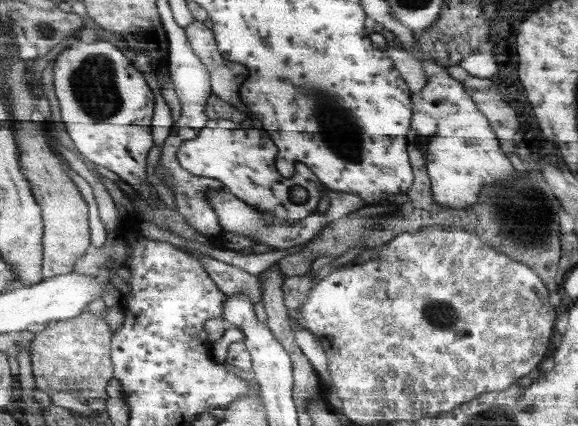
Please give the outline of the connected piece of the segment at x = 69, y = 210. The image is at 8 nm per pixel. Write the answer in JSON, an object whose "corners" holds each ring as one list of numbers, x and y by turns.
{"corners":[[46,146,38,148,24,148,22,150,22,168,26,176,32,182,34,196,38,198,38,204,42,206,42,216,46,222,46,258,44,258,44,278,58,278,76,272,76,264,90,252,90,226,88,226,88,204,84,196,80,194,78,186,72,182,72,178,64,172,64,168,56,162,54,150]]}

